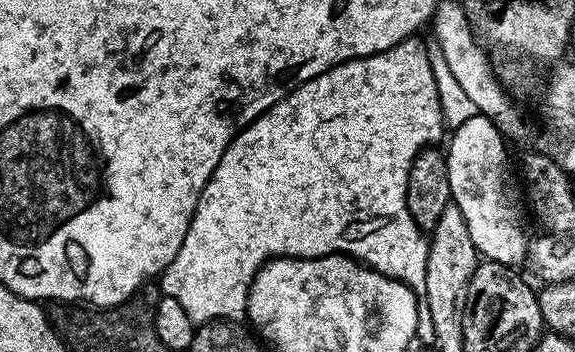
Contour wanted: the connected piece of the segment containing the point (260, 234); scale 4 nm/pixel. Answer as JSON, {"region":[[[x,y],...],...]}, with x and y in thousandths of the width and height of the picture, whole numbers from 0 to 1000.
{"region":[[[723,99],[708,105],[699,122],[663,151],[642,162],[614,162],[612,170],[569,196],[560,213],[525,236],[517,253],[506,253],[489,287],[477,293],[477,304],[470,304],[456,330],[443,332],[428,364],[419,366],[416,384],[405,389],[393,418],[386,452],[379,452],[379,474],[372,474],[372,497],[365,497],[344,565],[344,588],[330,622],[323,679],[317,679],[317,702],[310,702],[310,724],[303,724],[299,744],[277,778],[275,818],[280,835],[315,864],[323,895],[330,895],[330,906],[343,918],[417,906],[431,884],[431,830],[442,781],[463,744],[477,730],[565,730],[576,719],[617,730],[628,753],[638,753],[642,764],[656,764],[664,781],[697,798],[725,838],[736,835],[741,815],[746,676],[720,634],[706,588],[706,509],[713,463],[730,438],[732,423],[757,415],[758,398],[770,378],[774,386],[776,358],[769,304],[763,298],[748,156],[743,153],[739,119]]]}

